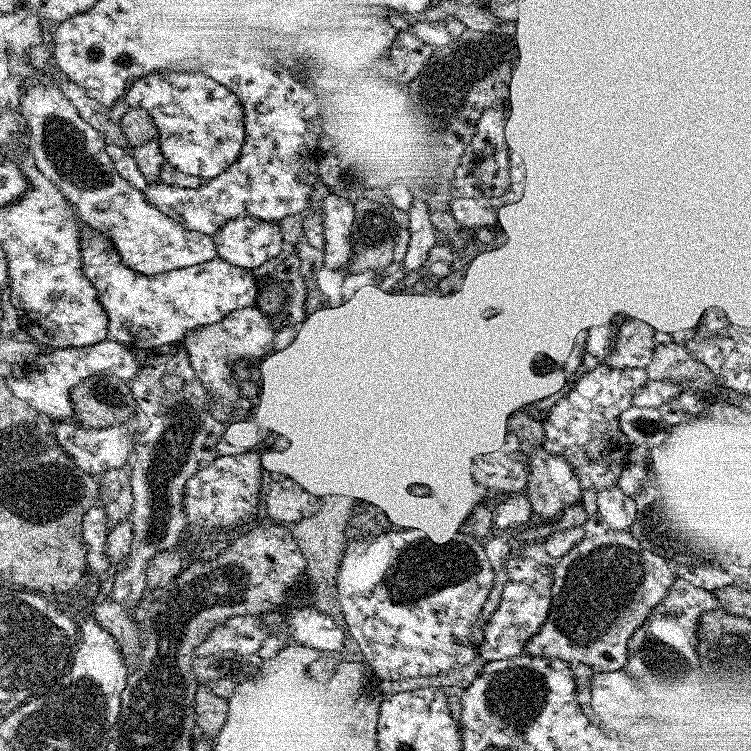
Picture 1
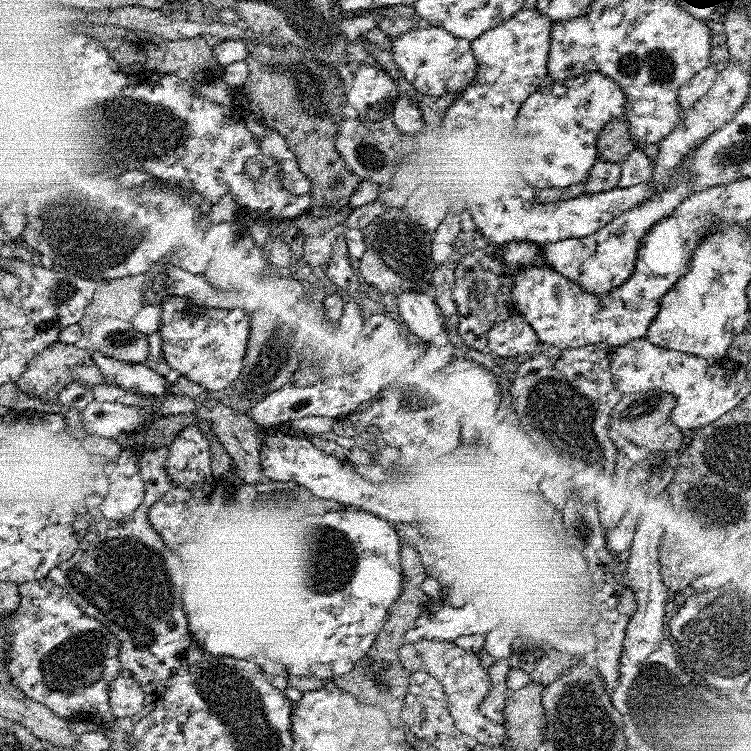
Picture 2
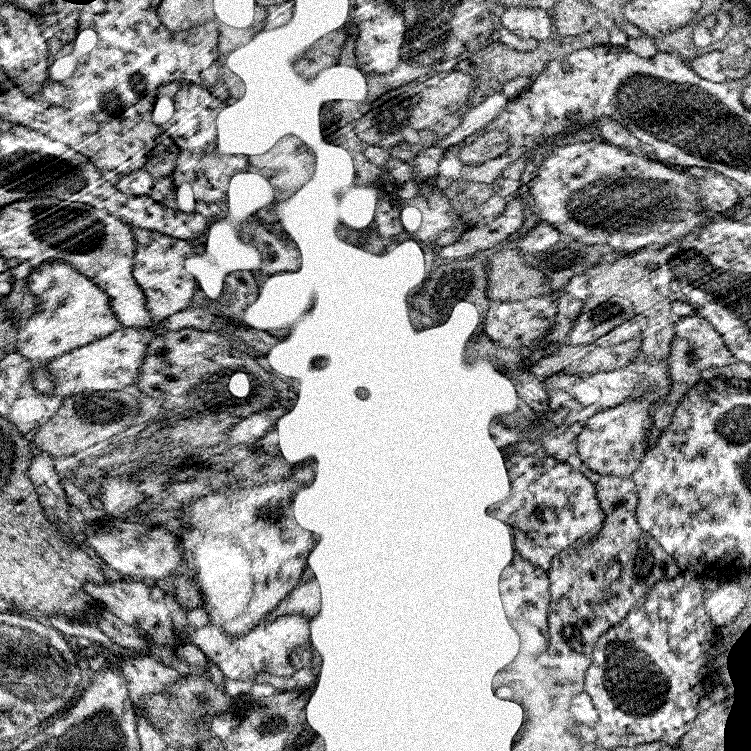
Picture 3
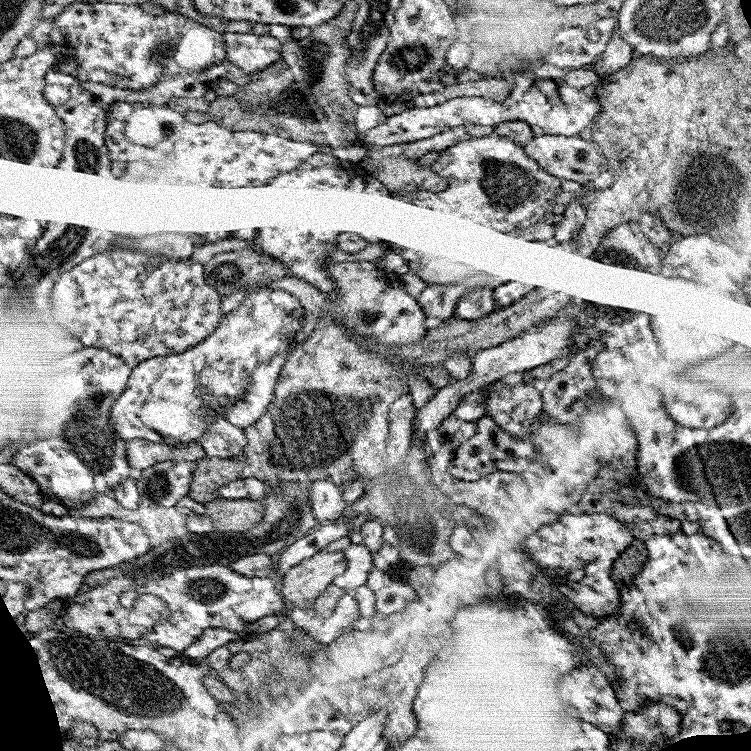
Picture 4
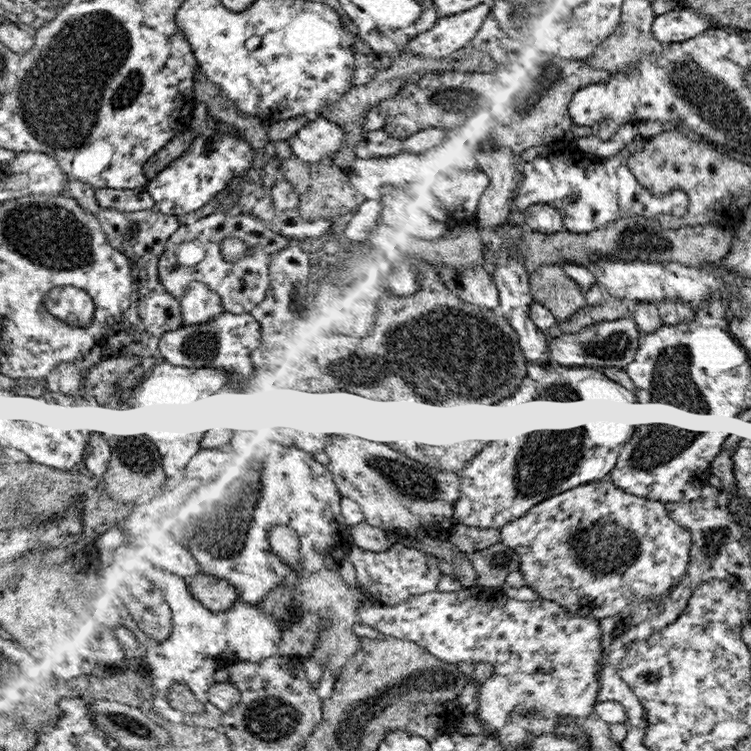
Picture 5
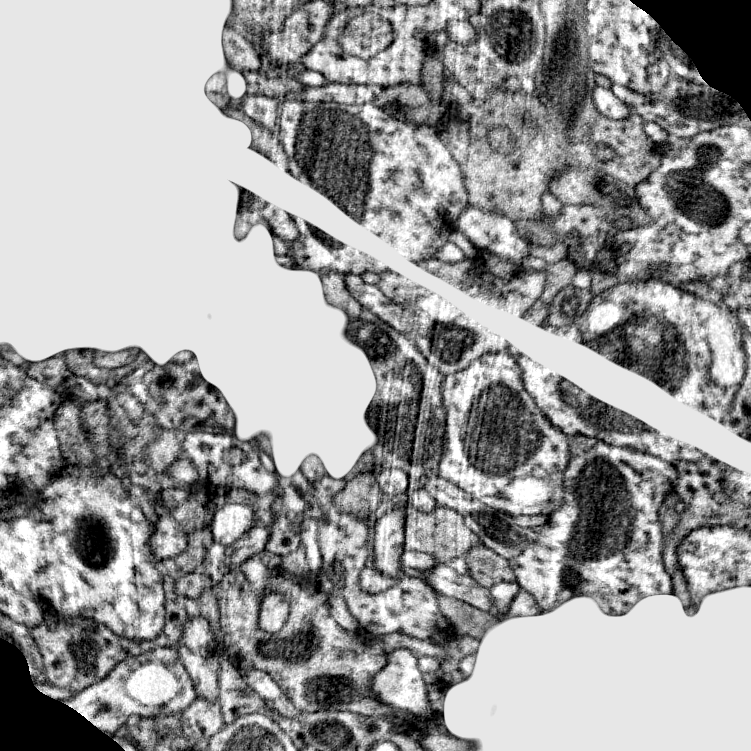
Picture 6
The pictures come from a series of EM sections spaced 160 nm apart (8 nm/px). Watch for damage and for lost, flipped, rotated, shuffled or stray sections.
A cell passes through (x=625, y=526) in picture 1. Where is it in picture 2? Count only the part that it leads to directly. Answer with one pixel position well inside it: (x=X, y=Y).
(x=125, y=488)

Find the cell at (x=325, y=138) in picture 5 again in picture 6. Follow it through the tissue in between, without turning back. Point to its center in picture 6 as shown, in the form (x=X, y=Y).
(x=168, y=539)

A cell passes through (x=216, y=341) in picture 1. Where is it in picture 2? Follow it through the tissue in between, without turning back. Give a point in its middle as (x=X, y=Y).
(x=512, y=337)

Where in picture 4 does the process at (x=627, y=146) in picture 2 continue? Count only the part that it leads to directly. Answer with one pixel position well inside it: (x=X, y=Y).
(x=621, y=570)

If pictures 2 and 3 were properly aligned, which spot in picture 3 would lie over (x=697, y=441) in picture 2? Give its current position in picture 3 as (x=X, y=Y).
(x=16, y=440)

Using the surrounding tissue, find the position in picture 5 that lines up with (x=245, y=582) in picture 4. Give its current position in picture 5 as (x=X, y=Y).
(x=561, y=203)

